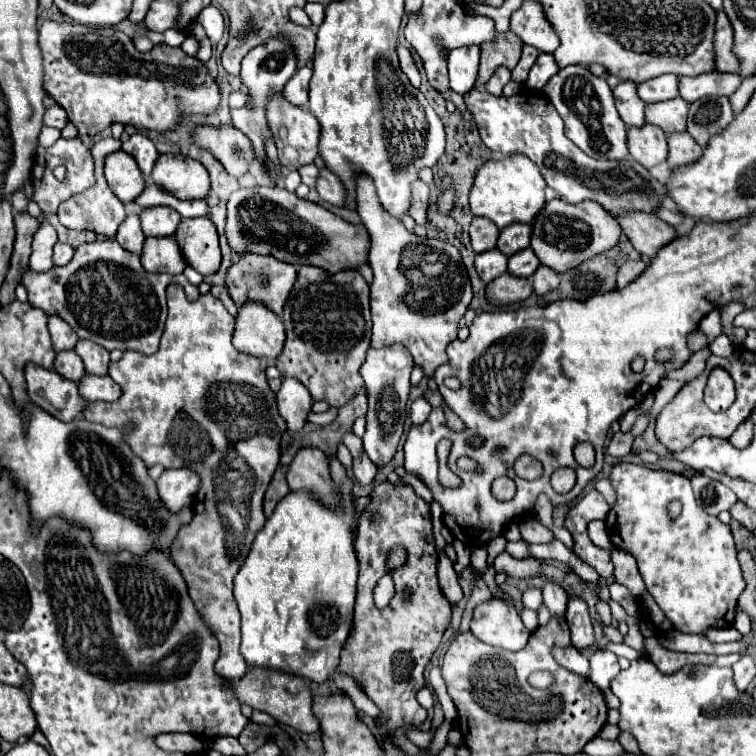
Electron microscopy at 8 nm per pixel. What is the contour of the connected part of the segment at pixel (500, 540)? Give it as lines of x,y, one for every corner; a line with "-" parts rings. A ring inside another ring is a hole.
501,535
493,539
488,545
487,545
487,551
488,551
488,564
493,565
495,556
497,554
503,552
505,550
507,544
507,539

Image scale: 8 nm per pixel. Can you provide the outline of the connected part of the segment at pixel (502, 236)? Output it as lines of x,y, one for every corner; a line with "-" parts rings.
511,224
499,232
499,242
497,248
505,256
513,256
515,252
523,250
529,246
531,240
531,226
529,224

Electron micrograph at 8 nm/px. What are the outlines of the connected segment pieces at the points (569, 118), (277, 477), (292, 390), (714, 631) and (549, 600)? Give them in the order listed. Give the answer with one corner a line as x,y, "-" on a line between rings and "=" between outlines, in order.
567,66
549,80
543,92
563,118
567,138
571,138
583,152
607,160
623,160
629,156
625,124
617,114
611,88
603,78
593,76
585,66
=
279,466
277,472
273,474
273,480
271,480
269,488
267,488
267,494
265,494
265,516
267,516
267,518
273,514
277,502
291,492
289,486
287,486
285,474
287,474
287,468
285,468
285,466
=
283,378
281,390
277,392
277,406
279,414
287,422
289,432
297,432
307,424
311,404
311,394
307,392
307,388
303,388
303,384
299,384
299,380
=
729,626
729,628
711,628
705,636
711,642
737,642
737,640
741,640
741,634
733,626
=
549,582
543,588
543,600
545,600
545,606
551,612
551,616
559,616
559,618
565,616
565,610
567,610
567,592
559,584

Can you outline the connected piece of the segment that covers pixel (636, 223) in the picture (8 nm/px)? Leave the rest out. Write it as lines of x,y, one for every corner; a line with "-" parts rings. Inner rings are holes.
629,212
617,220
621,222
621,230
631,240
631,244
647,258
655,258
663,246
677,238
675,228
659,220
655,214

